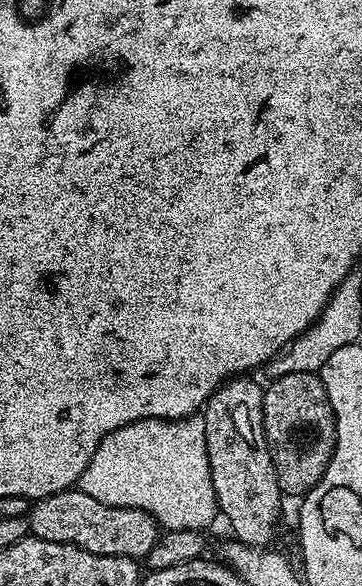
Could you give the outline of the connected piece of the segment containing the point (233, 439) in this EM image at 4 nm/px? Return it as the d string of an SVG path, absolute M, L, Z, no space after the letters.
M238 375L225 382L209 396L203 416L205 419L205 438L207 439L207 455L211 467L211 483L216 508L229 520L233 528L232 536L236 540L255 545L269 547L274 544L273 536L277 533L277 520L281 517L281 500L283 494L277 482L277 468L269 454L269 444L265 438L263 423L263 399L265 394L262 386L253 382L249 375Z

